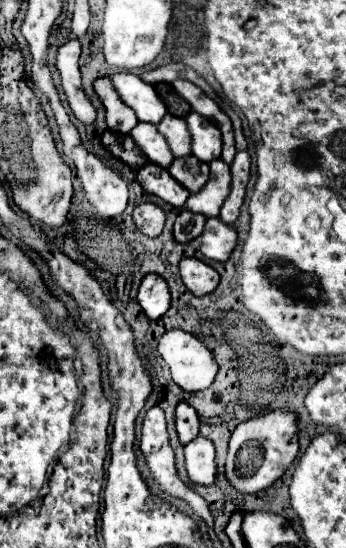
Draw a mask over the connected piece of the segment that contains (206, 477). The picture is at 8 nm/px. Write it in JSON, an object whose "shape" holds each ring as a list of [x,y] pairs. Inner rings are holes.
{"shape":[[[196,436],[190,444],[184,446],[184,454],[190,480],[196,484],[214,484],[216,480],[214,444],[204,436]]]}

